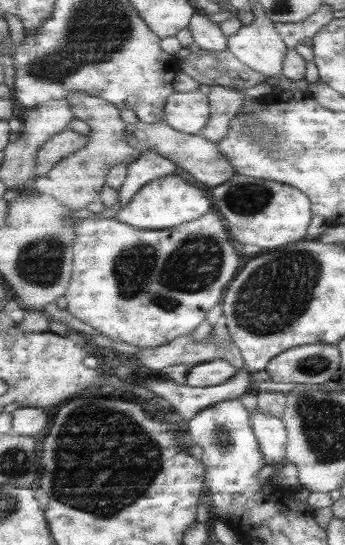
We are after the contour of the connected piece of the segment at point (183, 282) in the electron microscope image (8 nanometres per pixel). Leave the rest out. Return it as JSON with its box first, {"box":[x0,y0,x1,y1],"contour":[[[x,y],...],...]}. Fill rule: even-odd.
{"box":[65,211,239,350],"contour":[[[209,211],[204,217],[184,223],[184,225],[174,227],[173,229],[145,230],[133,227],[128,223],[123,223],[117,217],[99,219],[99,217],[83,218],[80,223],[75,225],[77,239],[74,245],[74,263],[75,272],[70,283],[68,293],[65,295],[68,301],[68,311],[83,322],[96,328],[98,331],[115,341],[123,341],[136,345],[141,350],[147,348],[161,347],[172,341],[172,339],[180,338],[182,335],[190,335],[196,331],[199,324],[206,319],[207,312],[215,307],[224,297],[223,291],[226,291],[228,285],[233,281],[233,278],[239,271],[239,250],[229,241],[230,235],[226,225],[221,223],[221,219],[213,211]]]}

